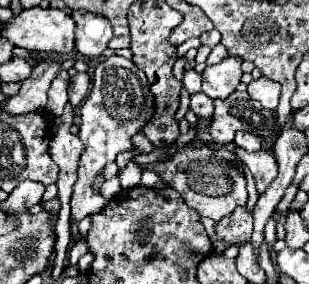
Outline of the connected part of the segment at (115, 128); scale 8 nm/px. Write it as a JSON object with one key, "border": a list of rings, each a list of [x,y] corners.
{"border":[[[117,55],[97,63],[93,71],[91,93],[81,107],[79,139],[85,145],[85,153],[81,155],[79,179],[75,183],[75,191],[71,199],[71,217],[75,221],[81,221],[91,213],[101,211],[107,205],[108,200],[93,189],[93,181],[109,161],[115,161],[115,157],[121,151],[131,149],[131,137],[137,131],[141,131],[141,127],[151,117],[153,117],[153,95],[149,91],[145,73],[137,69],[131,59],[117,57]]]}

